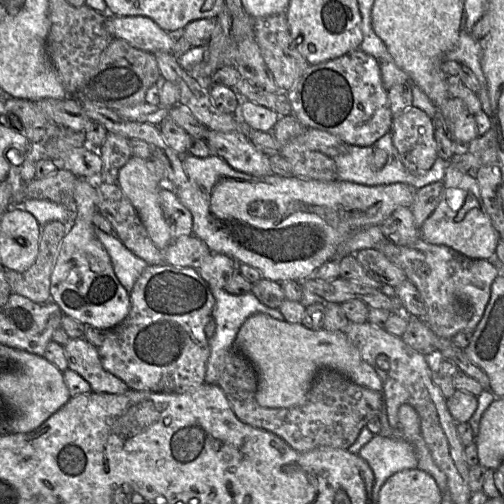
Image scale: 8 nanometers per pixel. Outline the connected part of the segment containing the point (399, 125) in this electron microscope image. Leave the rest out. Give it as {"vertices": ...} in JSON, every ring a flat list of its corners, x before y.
{"vertices":[[410,107,393,120,392,139,405,168,424,175,438,157,432,119,423,110]]}

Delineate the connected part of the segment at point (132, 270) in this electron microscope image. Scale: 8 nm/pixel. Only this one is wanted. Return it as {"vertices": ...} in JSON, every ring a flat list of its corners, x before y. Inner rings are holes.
{"vertices":[[95,227,95,234,109,254,117,278,130,293,149,264,127,249,115,234,106,234,98,227]]}

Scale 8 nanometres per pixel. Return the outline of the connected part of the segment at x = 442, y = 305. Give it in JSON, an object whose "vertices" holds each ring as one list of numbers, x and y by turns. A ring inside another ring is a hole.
{"vertices":[[421,237,405,246,399,246,389,240,384,240,377,248,392,263,401,268,407,279,416,286,423,298,426,309,422,320,436,336,452,339,460,331,473,333,489,301,491,285,499,276,499,270,494,264,488,259,470,259,450,247,430,244]]}

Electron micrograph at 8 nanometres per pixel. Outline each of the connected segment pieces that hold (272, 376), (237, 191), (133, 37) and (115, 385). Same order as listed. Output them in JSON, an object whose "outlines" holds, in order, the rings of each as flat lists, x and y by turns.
{"outlines":[[[257,313,249,316,240,327,233,348,249,359,255,368,258,378,255,399,261,407,290,408,304,405,313,380,322,369,331,369,339,372,362,387,377,392,382,392,383,390,383,382,376,374,374,367,361,358,358,349,347,338,346,334,341,331,311,330,302,323,278,321,268,314]],[[191,154,182,155,182,165,187,176,186,182,174,188,181,203,191,212,193,235,203,241,212,253,230,256,238,263,248,264,261,273,262,278,274,282,294,280,301,282,313,276,314,272,323,264,337,257,340,245,356,230,369,226,380,226,399,207,411,207,418,189,405,183,389,185,366,186,353,182,334,180,323,182,300,177,282,177,275,174,267,176,252,176,233,169,225,160,211,154,206,158,198,158]],[[106,16,107,29,114,39,124,40,131,46,149,52,172,53,174,39,153,20,143,16]],[[71,338,63,348,68,368,85,379,93,392,123,394,129,390,122,380,103,368,97,348,84,338]]]}

